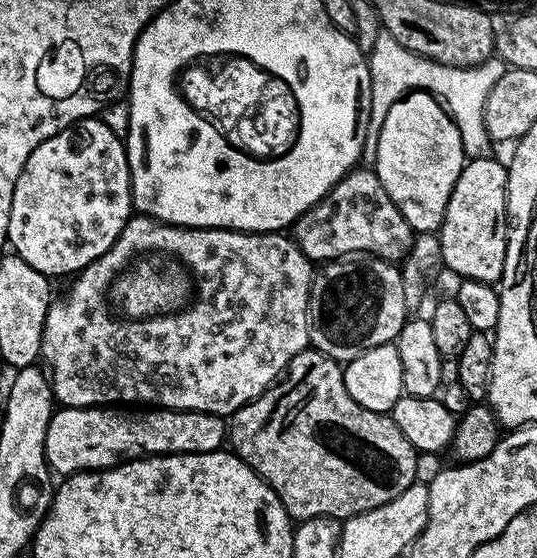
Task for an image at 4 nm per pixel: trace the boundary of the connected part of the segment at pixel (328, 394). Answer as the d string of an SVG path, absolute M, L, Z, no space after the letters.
M312 347L299 351L276 383L255 401L232 414L227 441L232 452L253 469L277 493L290 518L303 522L313 516L354 517L391 503L417 480L417 450L407 443L388 413L367 411L347 395L344 368L335 359Z

